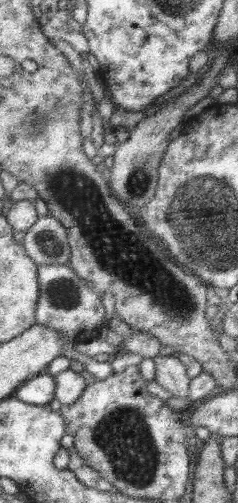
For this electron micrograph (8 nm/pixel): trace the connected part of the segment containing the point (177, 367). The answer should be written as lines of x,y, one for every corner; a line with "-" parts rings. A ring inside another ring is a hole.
162,356
155,358
156,381
174,397
188,398
191,379
188,377
186,365
177,356

